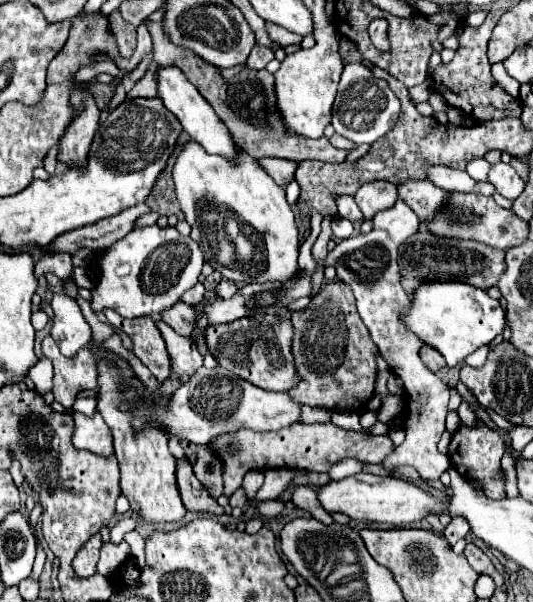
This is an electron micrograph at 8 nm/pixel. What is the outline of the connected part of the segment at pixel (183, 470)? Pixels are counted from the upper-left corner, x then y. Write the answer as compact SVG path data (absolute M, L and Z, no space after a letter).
M187 457L177 459L177 487L187 511L209 511L215 515L223 513L223 507L203 489L199 479L193 475L193 467Z

